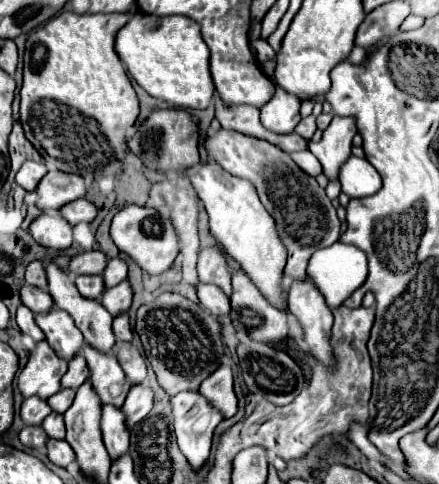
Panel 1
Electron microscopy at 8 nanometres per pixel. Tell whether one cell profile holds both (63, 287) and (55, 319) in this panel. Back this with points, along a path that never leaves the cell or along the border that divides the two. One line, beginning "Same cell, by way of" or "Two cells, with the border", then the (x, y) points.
Two cells, with the border (55, 305), (60, 310), (68, 312), (68, 314), (72, 316), (73, 321), (76, 323), (77, 329), (80, 329), (80, 332), (83, 334), (85, 343)

